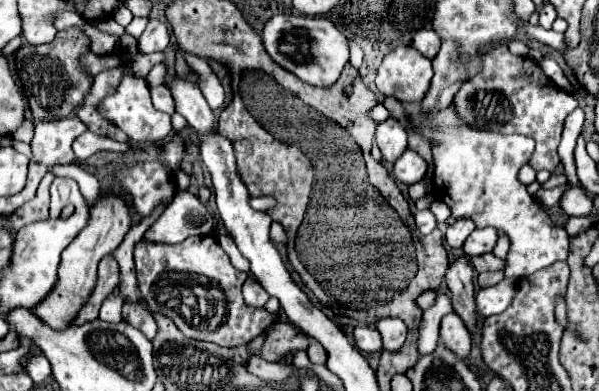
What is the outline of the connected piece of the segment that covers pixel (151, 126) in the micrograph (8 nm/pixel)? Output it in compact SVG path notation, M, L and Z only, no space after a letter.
M129 75L123 77L117 93L107 97L99 105L99 111L105 119L113 121L117 127L121 127L127 133L129 139L135 139L137 143L159 141L159 139L169 137L169 133L171 133L171 117L153 107L151 95L149 95L149 85L145 79L137 79L137 77L129 77Z

